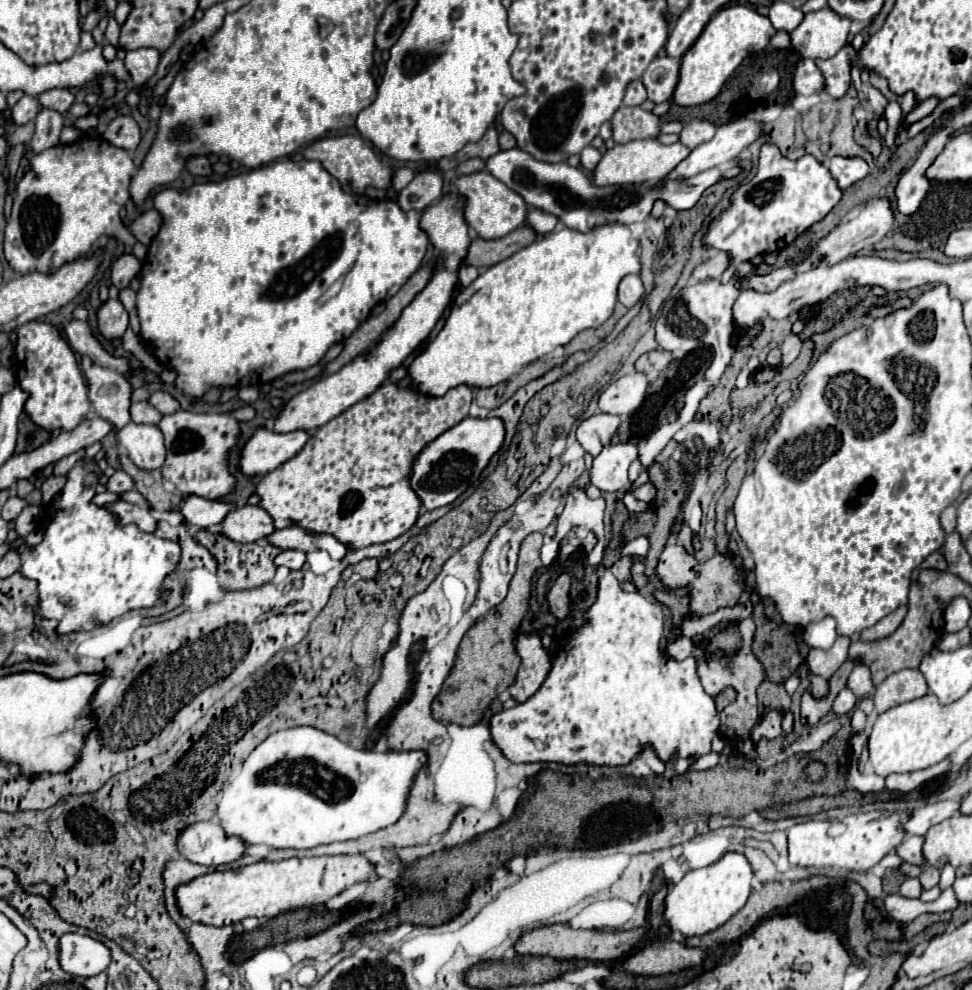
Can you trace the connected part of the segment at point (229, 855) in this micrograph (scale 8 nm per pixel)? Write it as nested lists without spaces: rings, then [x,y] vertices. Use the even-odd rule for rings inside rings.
[[[206,821],[178,835],[178,851],[198,865],[228,865],[244,855],[246,843],[240,837],[226,837],[218,821]]]

